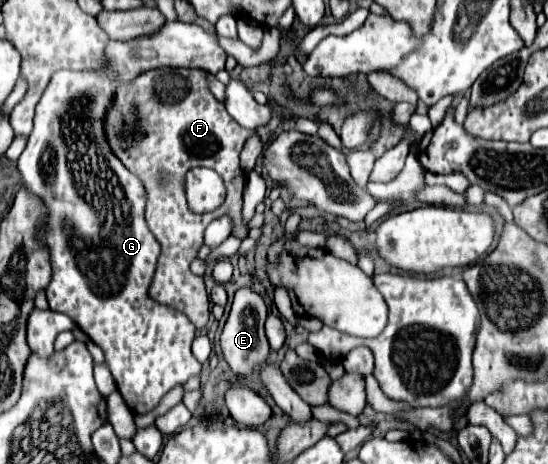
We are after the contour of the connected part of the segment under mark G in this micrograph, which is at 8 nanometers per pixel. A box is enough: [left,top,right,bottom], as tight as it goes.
[18,22,228,414]

